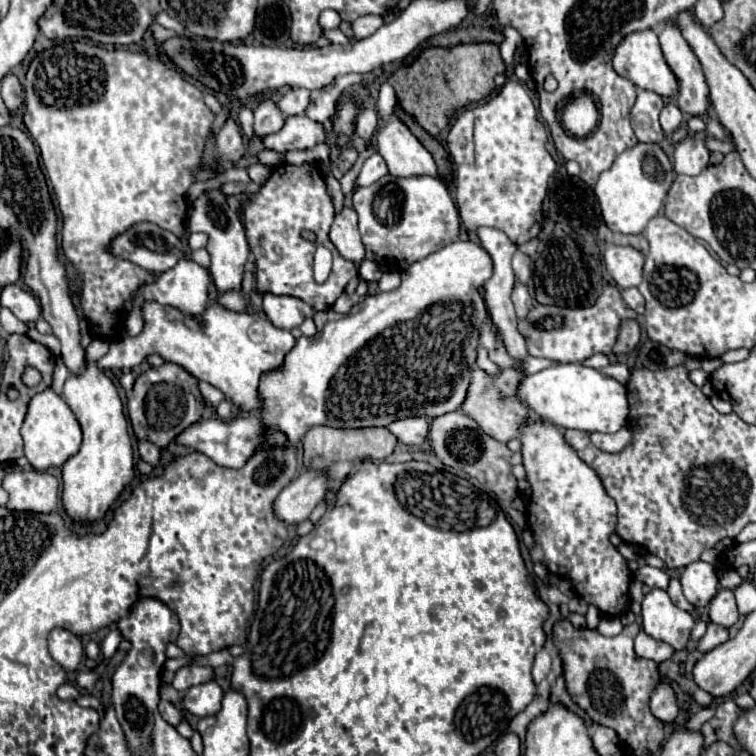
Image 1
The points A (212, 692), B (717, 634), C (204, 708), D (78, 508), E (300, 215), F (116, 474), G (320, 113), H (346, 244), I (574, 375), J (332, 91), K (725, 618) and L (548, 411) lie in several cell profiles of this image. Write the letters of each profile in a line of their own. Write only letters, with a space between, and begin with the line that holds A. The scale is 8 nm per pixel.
A C
B
D F
E
G J
H
I L
K

